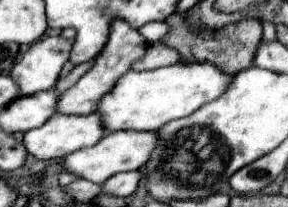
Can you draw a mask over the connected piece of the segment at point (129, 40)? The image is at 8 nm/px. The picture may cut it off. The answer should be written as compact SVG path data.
M114 20L108 44L96 56L94 66L78 80L78 84L74 84L68 92L64 92L58 98L58 112L60 114L92 114L92 112L96 112L98 102L116 86L118 78L124 76L132 68L132 64L146 54L146 48L148 48L148 42L144 40L144 36L138 30L134 30L124 20Z

